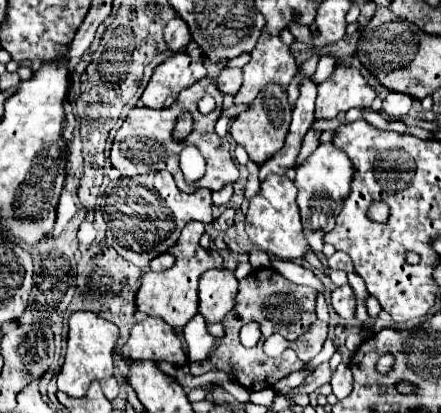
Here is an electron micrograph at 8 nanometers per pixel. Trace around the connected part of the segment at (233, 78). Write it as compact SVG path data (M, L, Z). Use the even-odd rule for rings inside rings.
M225 67L219 77L217 77L217 87L221 93L225 95L231 95L235 97L237 91L241 89L241 83L243 83L243 75L241 75L241 69L229 69Z

